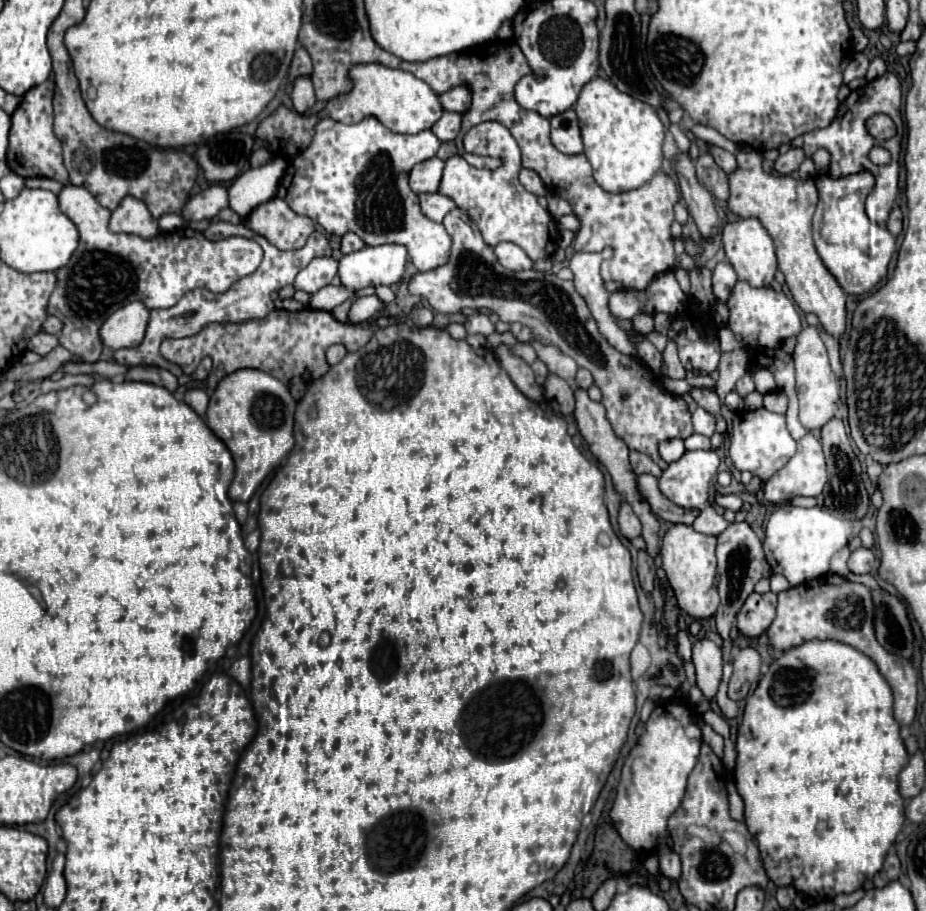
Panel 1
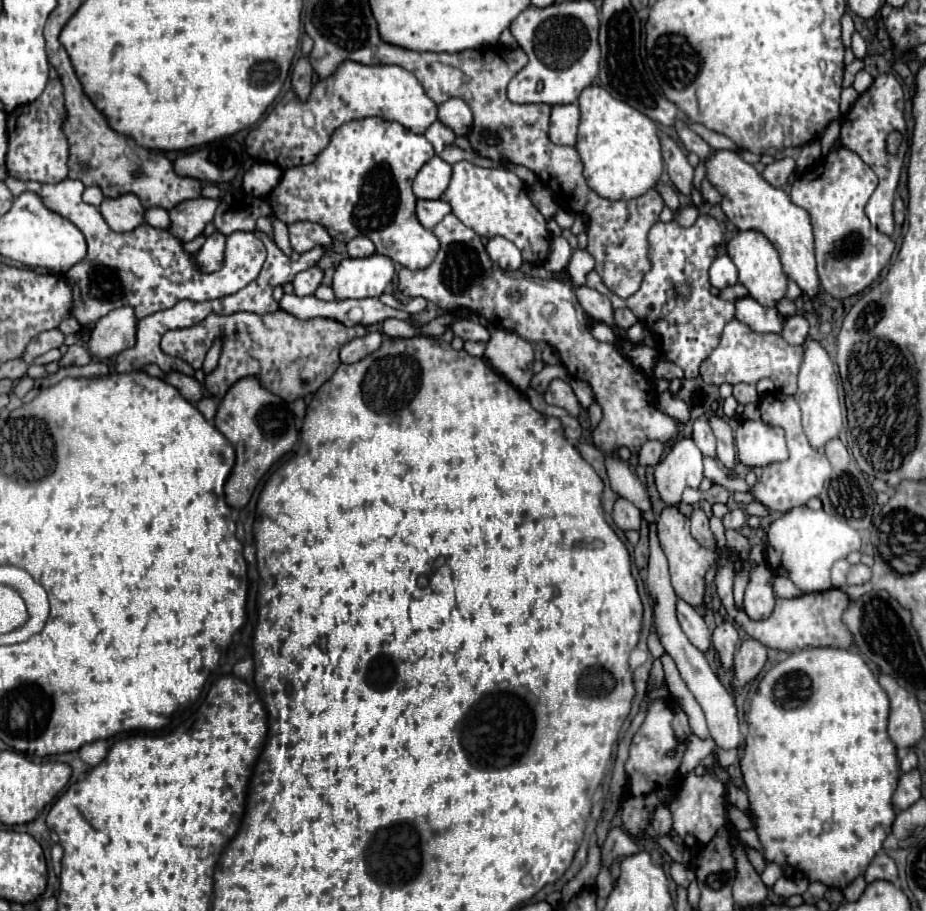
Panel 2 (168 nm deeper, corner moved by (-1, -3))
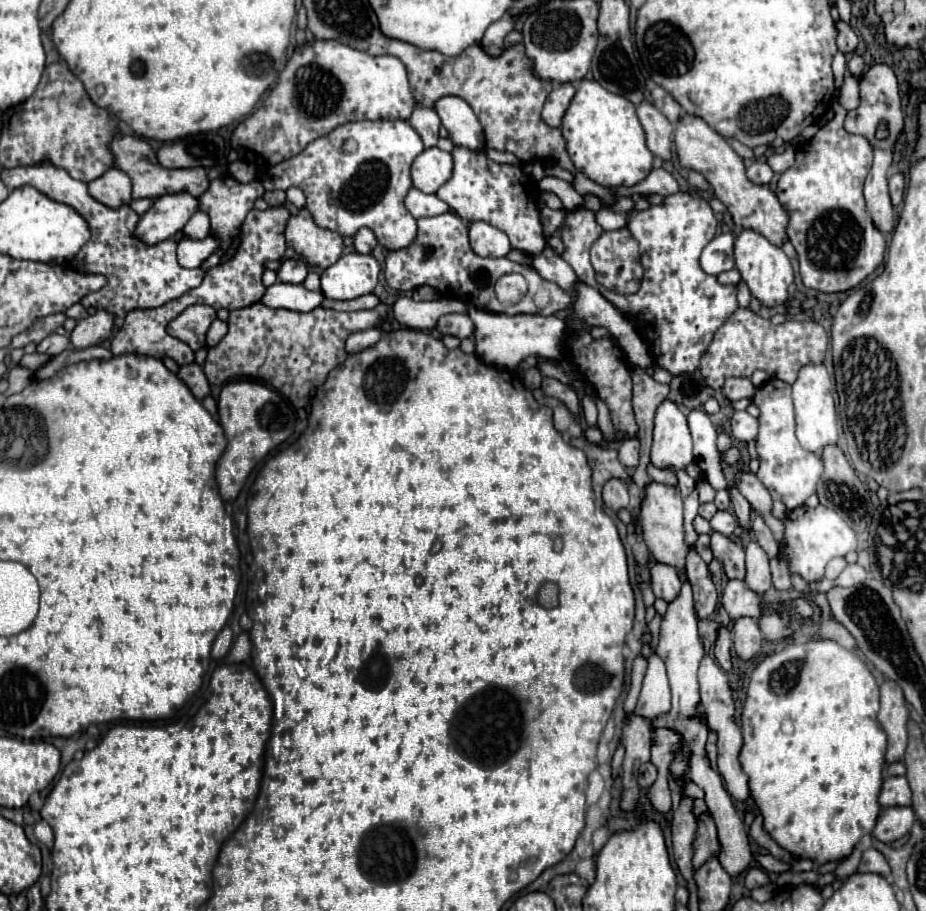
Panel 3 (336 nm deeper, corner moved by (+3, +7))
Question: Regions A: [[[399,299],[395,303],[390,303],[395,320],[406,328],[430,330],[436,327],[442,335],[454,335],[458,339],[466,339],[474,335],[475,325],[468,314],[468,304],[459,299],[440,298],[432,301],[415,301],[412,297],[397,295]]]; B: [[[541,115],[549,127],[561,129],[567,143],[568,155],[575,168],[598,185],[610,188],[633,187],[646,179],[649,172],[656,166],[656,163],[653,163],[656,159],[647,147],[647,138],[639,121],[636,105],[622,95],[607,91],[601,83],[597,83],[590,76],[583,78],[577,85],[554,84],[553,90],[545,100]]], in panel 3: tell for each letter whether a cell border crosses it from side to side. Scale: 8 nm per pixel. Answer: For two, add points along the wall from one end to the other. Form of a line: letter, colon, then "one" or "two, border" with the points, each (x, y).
A: two, border (467, 314), (461, 312), (443, 314), (438, 319), (436, 326)
B: two, border (576, 85), (575, 92), (560, 122), (560, 127)

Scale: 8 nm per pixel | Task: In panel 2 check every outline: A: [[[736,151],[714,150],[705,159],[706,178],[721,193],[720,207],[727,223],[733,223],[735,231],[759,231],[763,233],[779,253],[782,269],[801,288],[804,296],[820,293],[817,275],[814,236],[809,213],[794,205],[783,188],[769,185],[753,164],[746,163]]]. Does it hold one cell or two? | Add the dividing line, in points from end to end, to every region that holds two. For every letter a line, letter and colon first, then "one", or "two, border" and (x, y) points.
A: one

